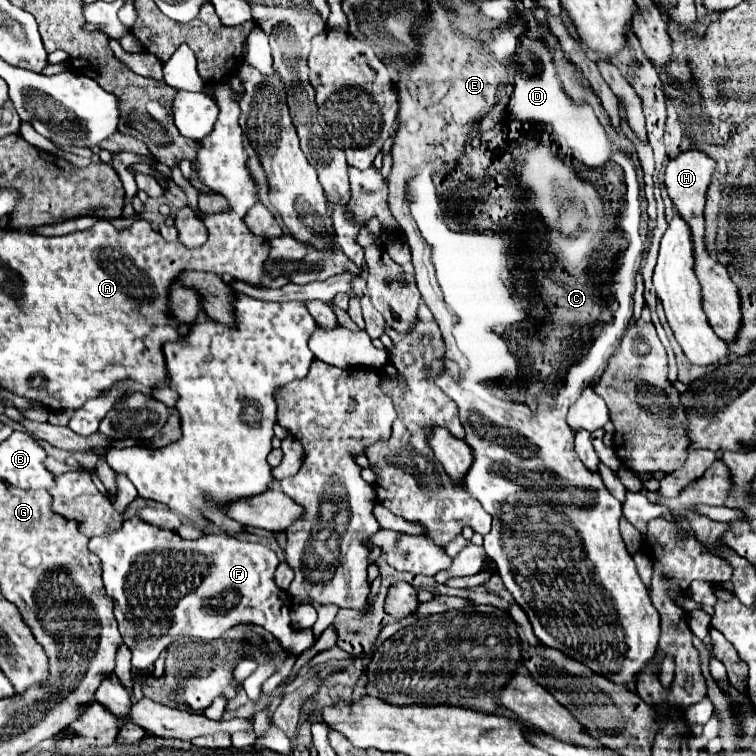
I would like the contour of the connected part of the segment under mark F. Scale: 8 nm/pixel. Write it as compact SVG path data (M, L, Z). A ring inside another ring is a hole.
M132 516L122 524L122 528L118 528L118 532L90 538L90 552L100 558L104 588L106 594L114 600L114 616L118 620L124 644L132 652L132 668L150 668L160 652L176 640L214 640L238 624L254 624L268 630L288 654L284 666L262 684L262 694L270 696L282 684L282 680L288 678L296 658L314 642L312 630L294 630L290 624L292 598L274 582L274 572L280 560L268 546L242 542L230 534L206 534L198 540L184 540L172 530L152 526Z

